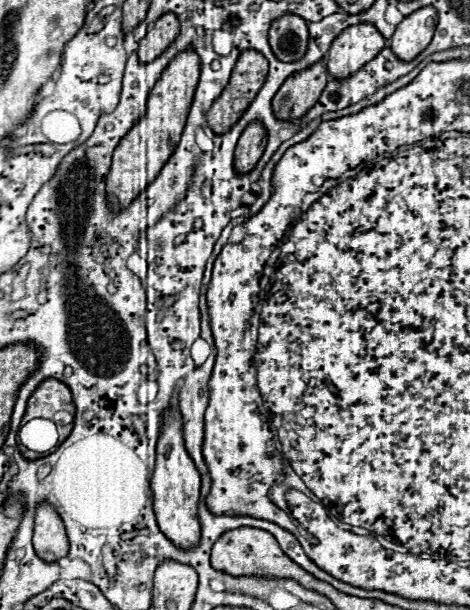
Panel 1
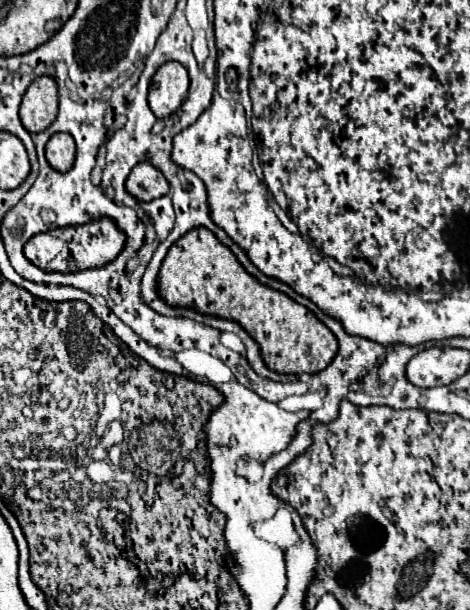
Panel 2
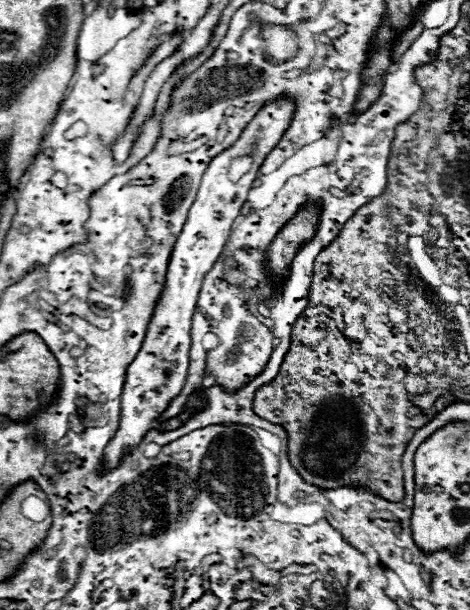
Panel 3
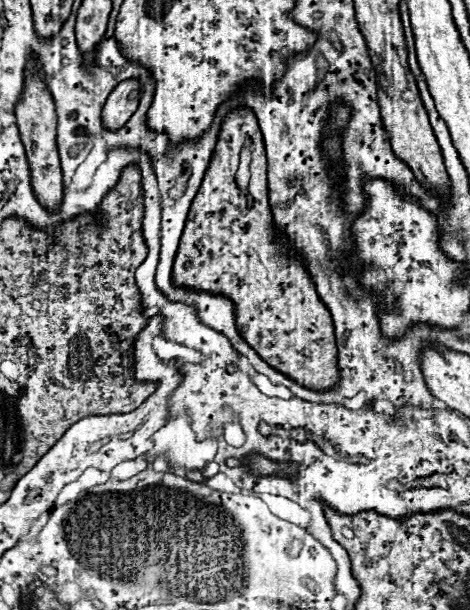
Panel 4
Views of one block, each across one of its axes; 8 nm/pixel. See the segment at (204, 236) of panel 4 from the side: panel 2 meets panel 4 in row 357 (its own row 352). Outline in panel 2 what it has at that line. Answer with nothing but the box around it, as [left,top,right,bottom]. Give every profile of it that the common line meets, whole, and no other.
[158,228,338,374]

